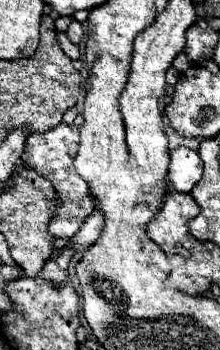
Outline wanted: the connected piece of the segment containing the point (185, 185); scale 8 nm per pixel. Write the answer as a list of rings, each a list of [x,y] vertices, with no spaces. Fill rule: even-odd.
[[[180,146],[170,152],[168,182],[178,192],[190,192],[194,184],[202,178],[202,160],[196,150]]]

